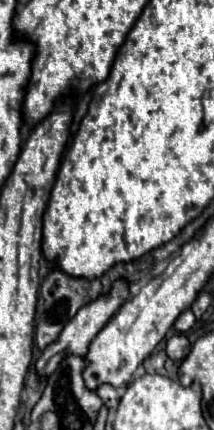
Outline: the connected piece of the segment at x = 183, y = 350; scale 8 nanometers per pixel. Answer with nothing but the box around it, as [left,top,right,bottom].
[166,334,190,362]

